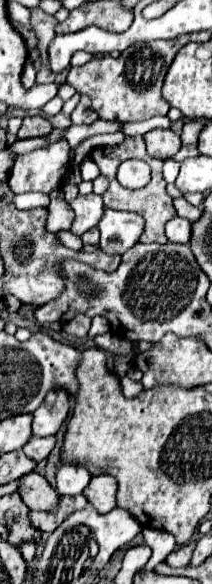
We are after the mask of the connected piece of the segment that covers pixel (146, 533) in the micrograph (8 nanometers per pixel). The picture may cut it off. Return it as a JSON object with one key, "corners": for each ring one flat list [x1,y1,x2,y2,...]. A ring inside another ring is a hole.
{"corners":[[143,527,142,535,144,541,152,549,152,556,144,568,155,568,160,562,164,561,169,553,173,552,176,548,175,538,166,533,166,531,151,529,150,527]]}

